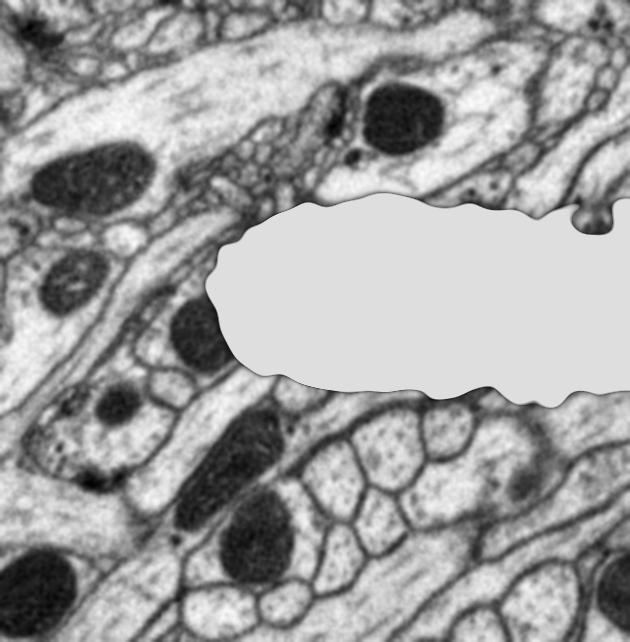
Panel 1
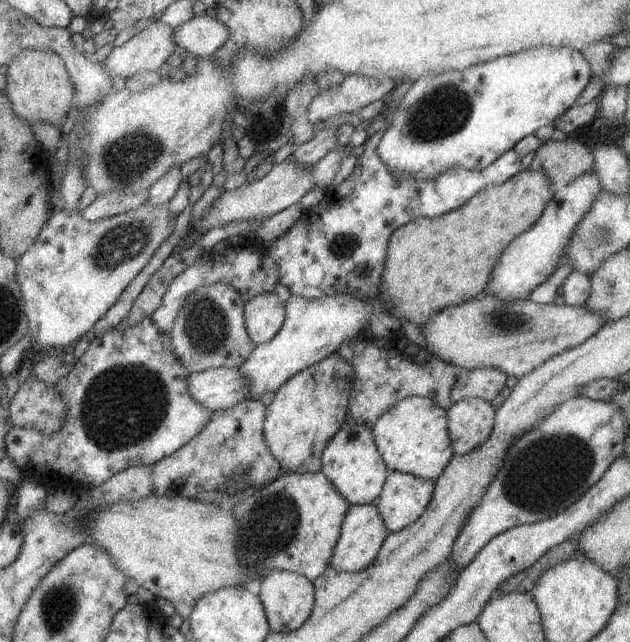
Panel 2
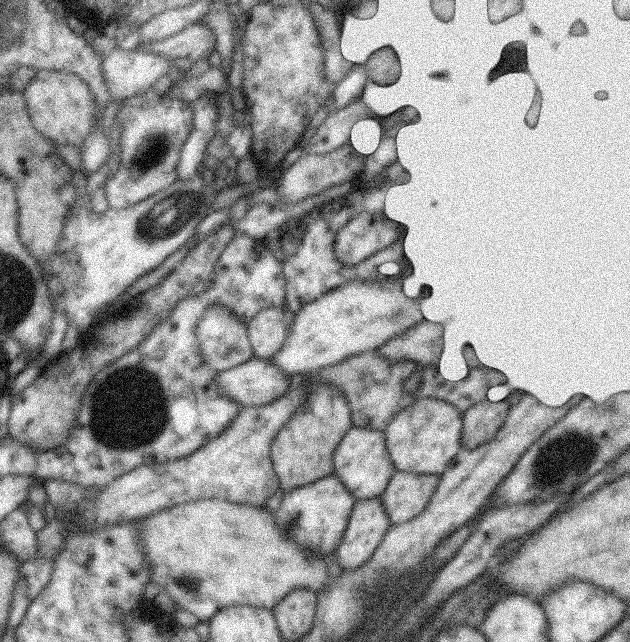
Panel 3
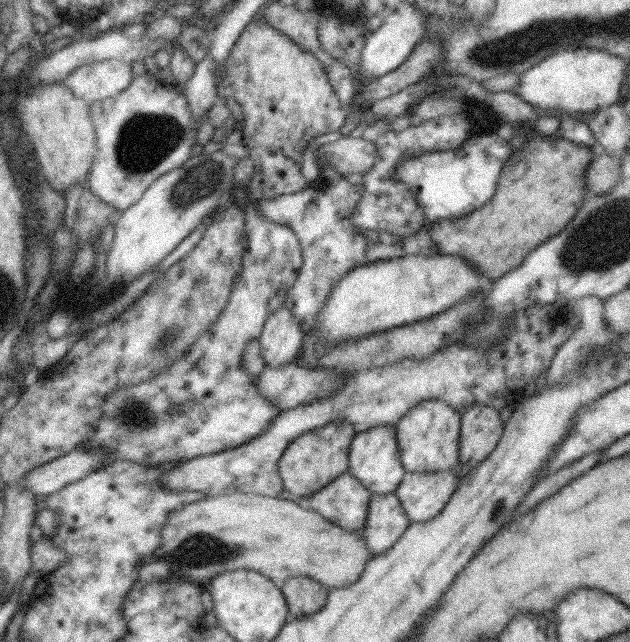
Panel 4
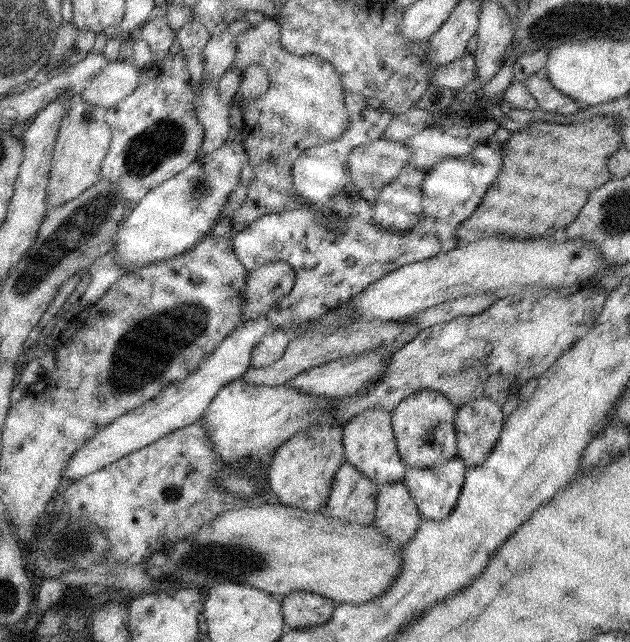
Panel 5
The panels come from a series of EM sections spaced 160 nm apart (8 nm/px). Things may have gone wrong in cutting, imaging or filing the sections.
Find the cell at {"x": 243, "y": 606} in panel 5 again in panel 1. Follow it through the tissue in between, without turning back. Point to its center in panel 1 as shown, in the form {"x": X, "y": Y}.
{"x": 217, "y": 612}

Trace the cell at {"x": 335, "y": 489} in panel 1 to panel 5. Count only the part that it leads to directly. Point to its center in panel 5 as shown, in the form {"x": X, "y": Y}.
{"x": 370, "y": 445}

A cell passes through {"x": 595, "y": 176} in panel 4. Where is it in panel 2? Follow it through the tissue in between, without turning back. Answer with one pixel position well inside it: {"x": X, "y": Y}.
{"x": 563, "y": 161}

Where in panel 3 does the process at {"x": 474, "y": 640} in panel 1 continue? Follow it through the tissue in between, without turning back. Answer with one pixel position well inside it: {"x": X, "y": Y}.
{"x": 517, "y": 629}

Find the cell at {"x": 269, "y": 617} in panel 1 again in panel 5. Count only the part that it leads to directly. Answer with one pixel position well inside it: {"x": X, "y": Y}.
{"x": 302, "y": 609}

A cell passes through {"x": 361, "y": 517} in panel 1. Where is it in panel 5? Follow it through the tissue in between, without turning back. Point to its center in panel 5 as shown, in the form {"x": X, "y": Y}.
{"x": 432, "y": 492}

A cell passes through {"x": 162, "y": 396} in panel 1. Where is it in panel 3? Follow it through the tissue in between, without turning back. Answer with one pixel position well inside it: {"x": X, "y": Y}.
{"x": 256, "y": 381}

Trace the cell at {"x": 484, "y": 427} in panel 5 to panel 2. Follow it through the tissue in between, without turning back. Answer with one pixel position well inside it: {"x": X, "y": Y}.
{"x": 470, "y": 422}

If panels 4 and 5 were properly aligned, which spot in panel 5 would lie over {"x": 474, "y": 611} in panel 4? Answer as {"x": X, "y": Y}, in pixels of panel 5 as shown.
{"x": 489, "y": 634}

